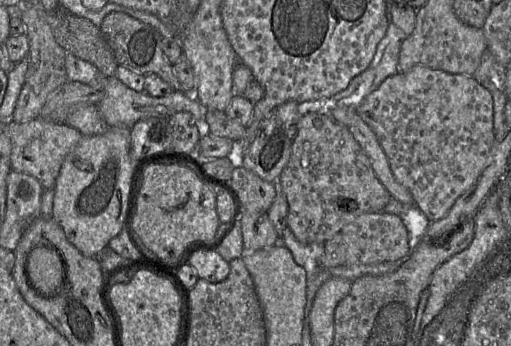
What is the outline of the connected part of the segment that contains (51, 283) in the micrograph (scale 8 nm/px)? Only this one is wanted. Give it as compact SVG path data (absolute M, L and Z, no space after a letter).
M36 247L30 254L28 270L32 283L47 294L59 292L65 282L65 264L55 248Z

